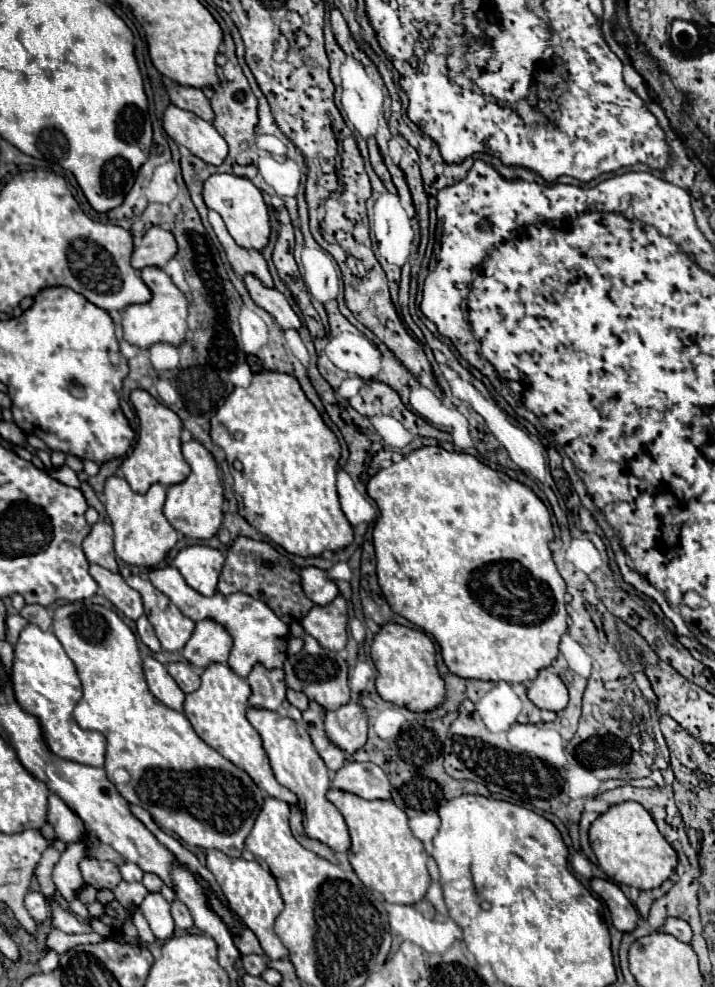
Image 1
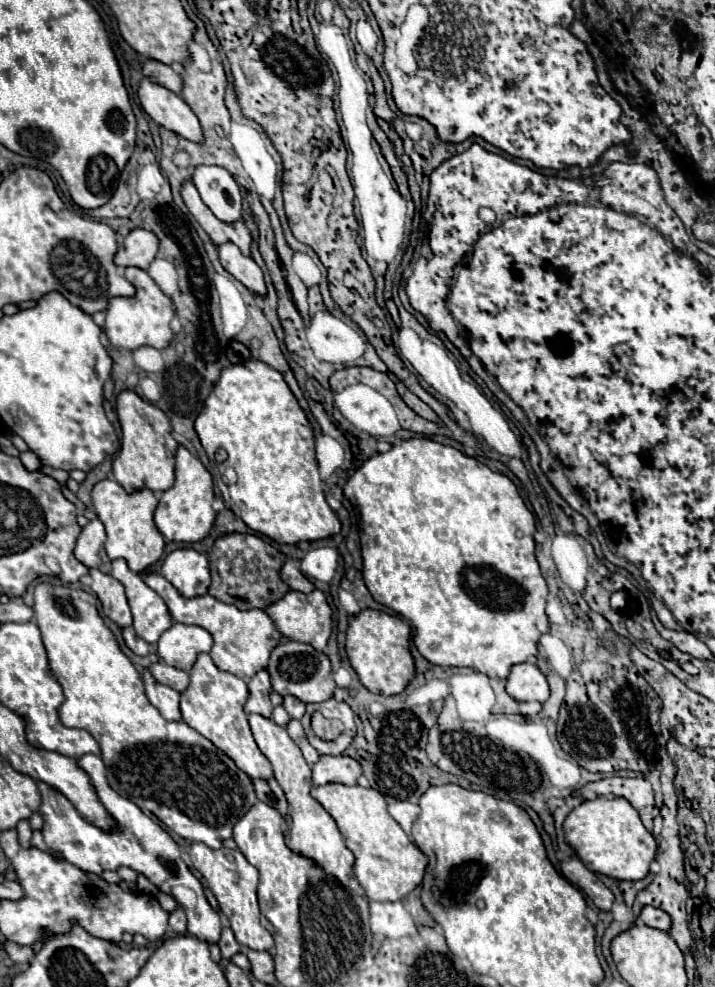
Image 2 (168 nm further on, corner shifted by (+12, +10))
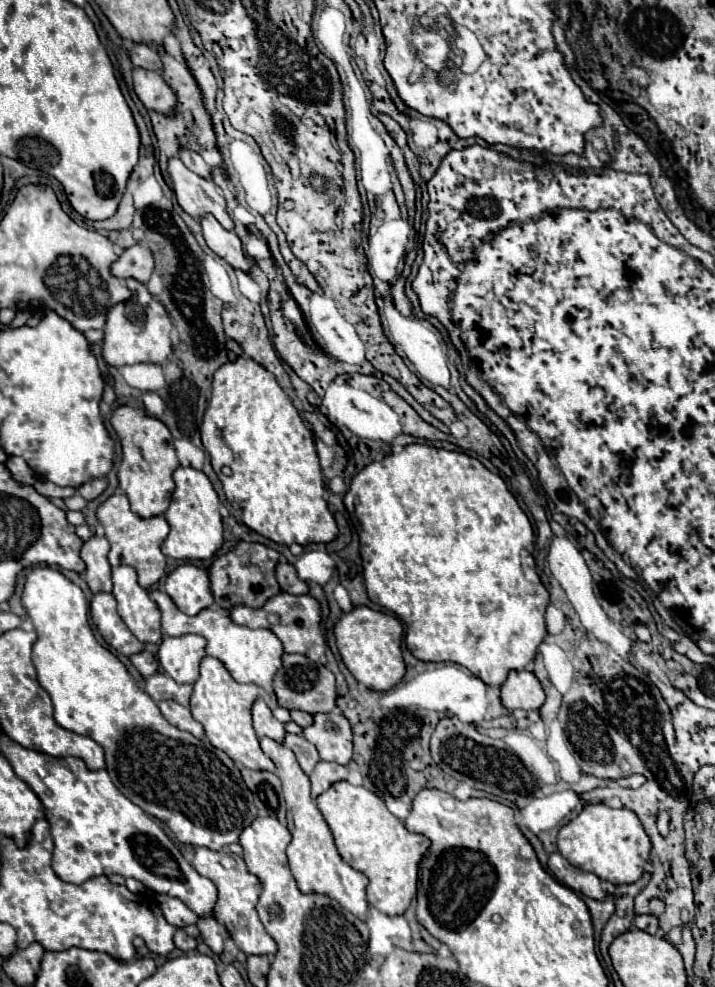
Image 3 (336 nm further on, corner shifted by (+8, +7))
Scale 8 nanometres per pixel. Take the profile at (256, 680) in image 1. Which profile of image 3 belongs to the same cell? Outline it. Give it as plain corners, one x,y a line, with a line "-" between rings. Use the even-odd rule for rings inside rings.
260,698
254,708
252,708
252,718
254,718
254,730
260,738
268,736
276,742
284,742
284,736
286,736
286,730
284,730
284,724
280,724
274,716
272,716
272,710
266,706
266,702

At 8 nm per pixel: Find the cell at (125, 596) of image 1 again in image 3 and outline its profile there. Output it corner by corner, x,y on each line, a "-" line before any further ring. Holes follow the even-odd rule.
106,592
96,594
90,604
90,616
96,630
106,640
108,646
112,646
114,650
128,658
138,652
144,652
144,644
136,640
136,636
132,636
128,626
120,620
116,612
116,600
112,594

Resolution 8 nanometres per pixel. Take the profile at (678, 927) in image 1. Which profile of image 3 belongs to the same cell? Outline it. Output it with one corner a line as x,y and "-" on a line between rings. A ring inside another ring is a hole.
642,914
642,916
636,916
636,918
634,918
634,926
636,926
638,930
648,932
648,934
660,934
658,920
656,920
652,914

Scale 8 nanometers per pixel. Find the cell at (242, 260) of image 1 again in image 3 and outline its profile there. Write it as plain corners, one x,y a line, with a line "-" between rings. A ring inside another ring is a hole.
180,158
168,160
168,176
172,180
176,200
184,212
194,218
200,218
208,212
226,230
234,230
234,222
226,212
226,200
210,180
204,180
202,176
190,172

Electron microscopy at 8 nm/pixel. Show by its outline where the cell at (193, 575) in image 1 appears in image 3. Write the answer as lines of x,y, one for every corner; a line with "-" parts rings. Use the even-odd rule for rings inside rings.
182,564
170,572
164,584
164,592
188,616
214,606
208,574
192,564

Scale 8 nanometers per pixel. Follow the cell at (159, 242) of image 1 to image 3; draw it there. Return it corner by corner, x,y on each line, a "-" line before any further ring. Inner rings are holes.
140,244
126,248
122,256
112,264
112,276
134,278
134,280
140,280
142,284
148,282
152,270
154,270
152,252

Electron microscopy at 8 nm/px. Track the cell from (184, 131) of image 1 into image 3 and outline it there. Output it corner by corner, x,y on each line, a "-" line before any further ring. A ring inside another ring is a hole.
134,66
132,68
132,82
134,92
142,100
148,110
156,110
162,114
172,114
176,108
176,96
160,76
160,72
144,70

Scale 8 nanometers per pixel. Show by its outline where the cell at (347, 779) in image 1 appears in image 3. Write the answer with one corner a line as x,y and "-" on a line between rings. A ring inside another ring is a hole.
318,762
314,772
310,774
310,782
312,782
312,796
320,796
322,792
326,792
334,782
338,780
346,780
348,778
348,768
334,764
334,762

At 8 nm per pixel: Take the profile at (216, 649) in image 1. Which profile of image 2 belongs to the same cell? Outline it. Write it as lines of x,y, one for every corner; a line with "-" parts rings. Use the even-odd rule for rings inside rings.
174,623
158,641
158,655
172,667
190,671
196,655
212,649
212,635
198,625

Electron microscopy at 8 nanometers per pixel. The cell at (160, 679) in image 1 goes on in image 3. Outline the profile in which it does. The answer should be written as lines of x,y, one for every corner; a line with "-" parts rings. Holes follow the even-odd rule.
162,700
162,702
158,704
158,708
160,708
160,712
164,714
164,718
166,718
172,726
176,726
176,728
180,728
180,730
184,730
184,732
188,732
188,734
192,734
192,736
196,736
196,738
204,738
204,728
202,728
202,724
192,718
192,714
190,714
188,708
180,706
180,704
174,702
174,700

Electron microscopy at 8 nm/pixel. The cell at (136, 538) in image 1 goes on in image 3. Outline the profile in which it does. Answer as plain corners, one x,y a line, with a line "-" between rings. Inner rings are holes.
114,494
110,496
104,504
98,506
96,518
104,528
104,536
110,542
110,564
112,566
132,566
138,572
138,584
142,588
154,586
166,572
166,556
160,552
162,542
168,536
168,522
164,516
154,516
154,518
140,518
130,510
128,498
124,494

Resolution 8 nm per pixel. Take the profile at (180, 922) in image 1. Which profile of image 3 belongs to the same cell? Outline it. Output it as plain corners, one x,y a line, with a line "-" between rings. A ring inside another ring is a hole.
182,928
176,930
176,934
174,934
174,944
176,944
176,948
180,948
182,952
196,952
196,940
190,938

